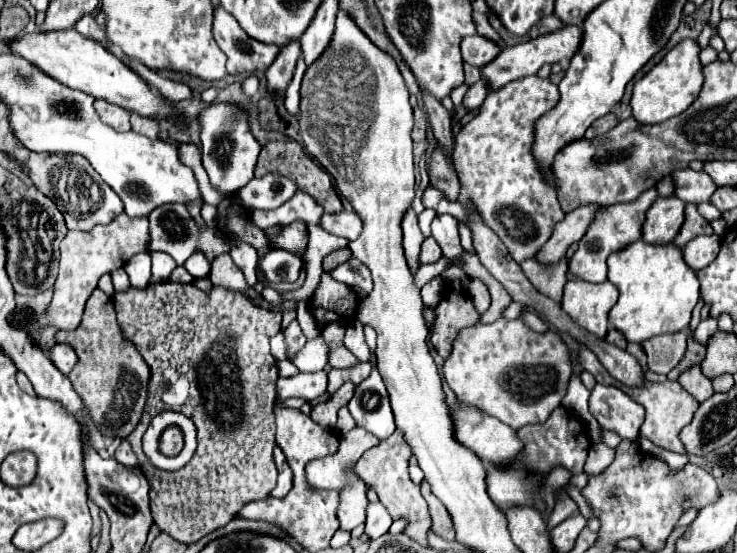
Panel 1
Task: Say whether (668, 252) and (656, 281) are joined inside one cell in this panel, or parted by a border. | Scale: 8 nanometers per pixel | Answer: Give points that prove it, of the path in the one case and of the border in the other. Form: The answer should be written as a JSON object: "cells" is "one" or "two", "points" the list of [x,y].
{"cells":"one","points":[[671,273]]}

